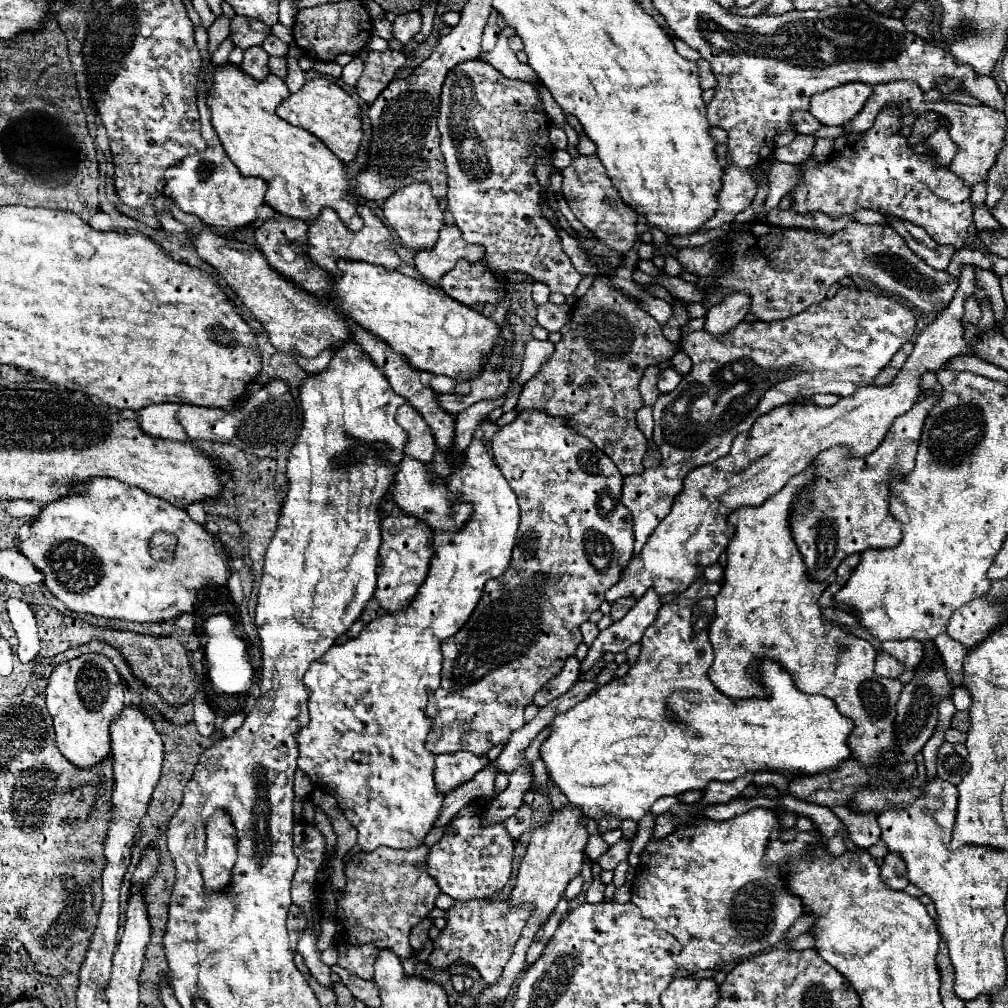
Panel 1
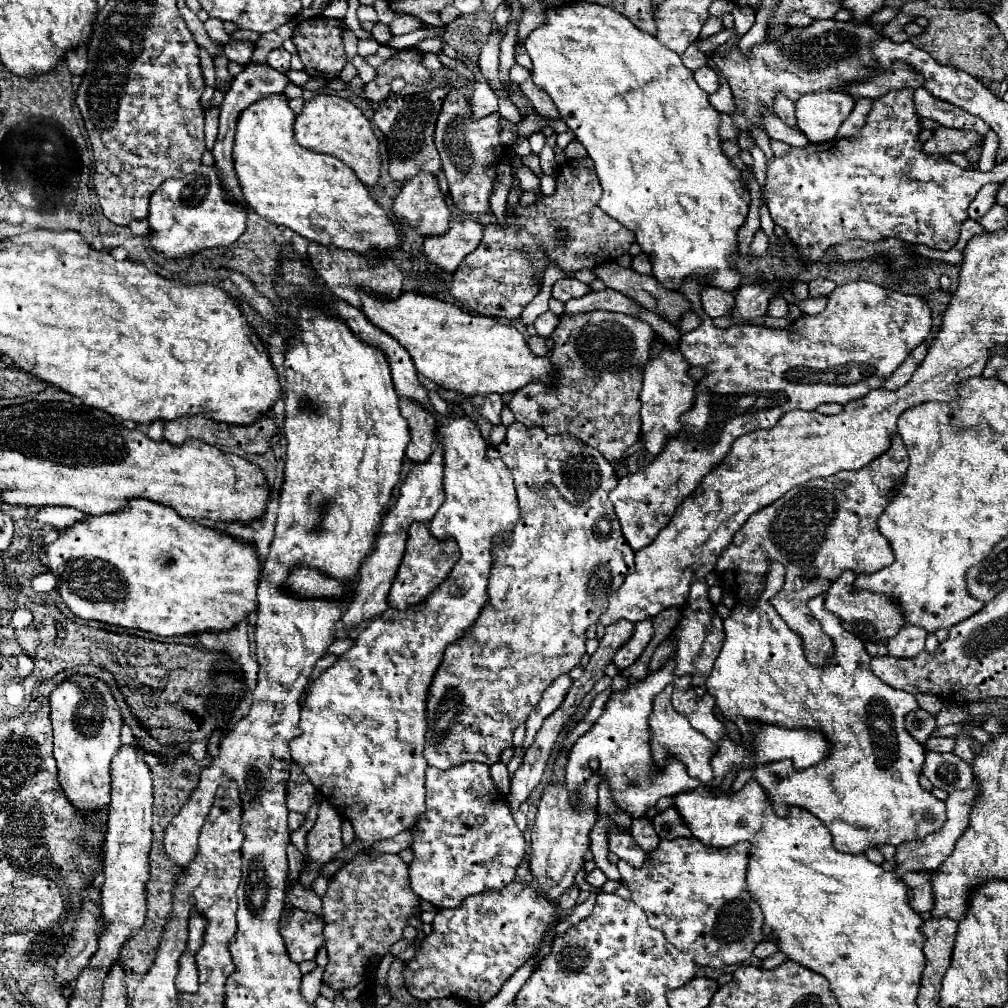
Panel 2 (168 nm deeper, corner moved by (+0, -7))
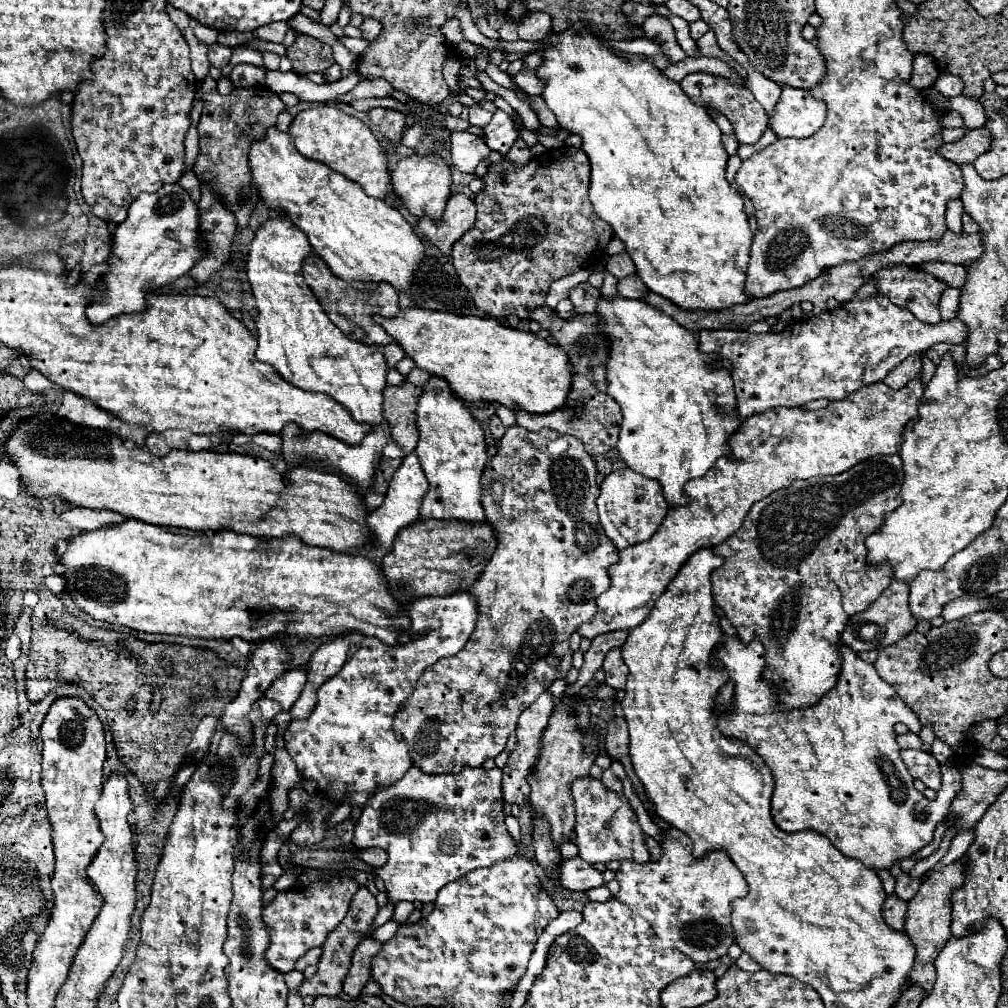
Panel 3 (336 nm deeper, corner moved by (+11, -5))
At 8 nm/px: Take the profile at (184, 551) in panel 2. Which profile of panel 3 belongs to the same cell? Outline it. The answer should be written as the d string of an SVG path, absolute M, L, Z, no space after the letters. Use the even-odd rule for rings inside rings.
M127 518L119 524L83 532L67 540L67 550L59 556L59 564L69 568L63 574L67 582L65 594L75 606L95 620L127 626L139 632L221 640L239 636L243 640L259 640L277 632L297 638L335 638L349 630L359 630L365 636L377 636L385 644L407 642L403 628L409 626L409 618L401 614L403 604L391 596L383 572L373 560L329 548L313 548L295 536L275 538L265 544L255 536L235 534L231 530L221 530L213 536L185 536L169 532L165 526ZM249 608L263 612L263 618L249 622Z

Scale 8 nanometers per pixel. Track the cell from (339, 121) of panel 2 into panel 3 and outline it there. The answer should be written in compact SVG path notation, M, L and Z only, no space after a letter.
M319 104L315 108L299 112L291 126L289 136L295 142L295 148L311 160L319 160L333 168L335 172L341 172L349 180L357 182L369 196L385 200L391 194L391 182L387 174L387 156L379 144L379 140L373 136L373 132L355 116L345 114L339 108L333 108L329 104Z

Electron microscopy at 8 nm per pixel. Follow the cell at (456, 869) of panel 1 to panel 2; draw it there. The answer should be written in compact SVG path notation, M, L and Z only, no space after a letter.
M468 762L460 768L438 770L434 766L426 768L426 810L420 814L412 826L414 840L410 844L414 860L408 864L410 888L412 892L438 910L456 908L460 900L476 892L486 892L510 884L516 876L516 868L526 856L526 842L522 832L516 828L512 812L506 798L498 792L490 776L490 766Z

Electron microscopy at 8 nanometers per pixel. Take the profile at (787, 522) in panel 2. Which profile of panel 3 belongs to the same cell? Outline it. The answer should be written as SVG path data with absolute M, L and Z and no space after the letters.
M899 454L863 460L837 476L797 480L753 504L741 530L713 548L725 560L723 566L711 572L713 600L721 606L737 634L741 634L743 642L749 642L753 636L761 638L767 650L765 678L785 686L781 694L785 708L811 706L835 686L841 668L837 644L841 642L847 618L863 612L891 584L893 570L889 564L867 566L865 538L877 530L891 510L901 506L901 482L903 468Z

